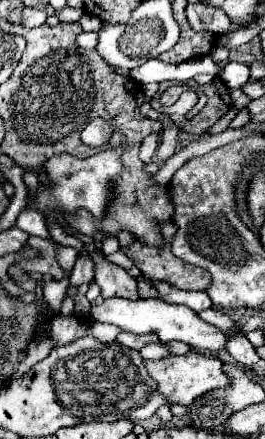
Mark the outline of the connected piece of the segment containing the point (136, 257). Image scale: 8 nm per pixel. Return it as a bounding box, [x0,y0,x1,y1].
[126,223,212,291]

